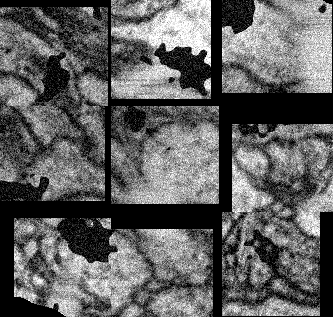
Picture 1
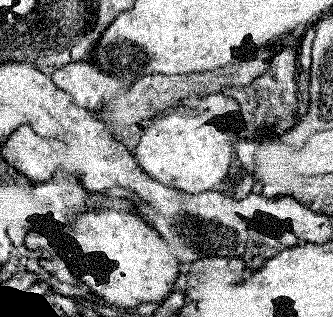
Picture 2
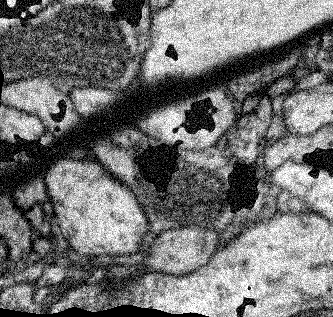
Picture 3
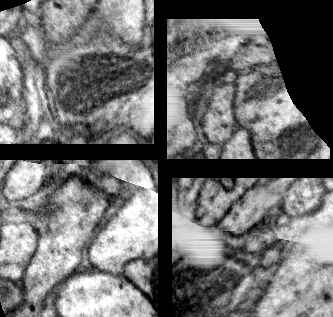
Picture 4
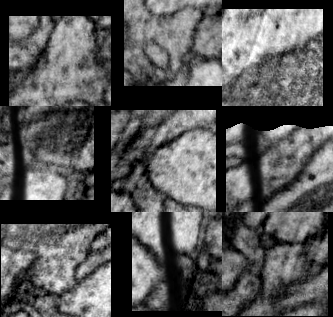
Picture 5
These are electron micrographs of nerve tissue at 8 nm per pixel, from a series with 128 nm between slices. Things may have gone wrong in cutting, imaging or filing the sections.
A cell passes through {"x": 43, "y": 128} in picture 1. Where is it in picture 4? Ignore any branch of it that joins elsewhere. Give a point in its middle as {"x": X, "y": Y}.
{"x": 18, "y": 242}

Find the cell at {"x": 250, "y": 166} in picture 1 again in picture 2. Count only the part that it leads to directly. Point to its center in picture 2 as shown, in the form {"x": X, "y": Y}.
{"x": 221, "y": 107}

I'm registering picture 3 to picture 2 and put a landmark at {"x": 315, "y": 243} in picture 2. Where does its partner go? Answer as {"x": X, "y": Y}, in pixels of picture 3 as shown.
{"x": 316, "y": 212}

